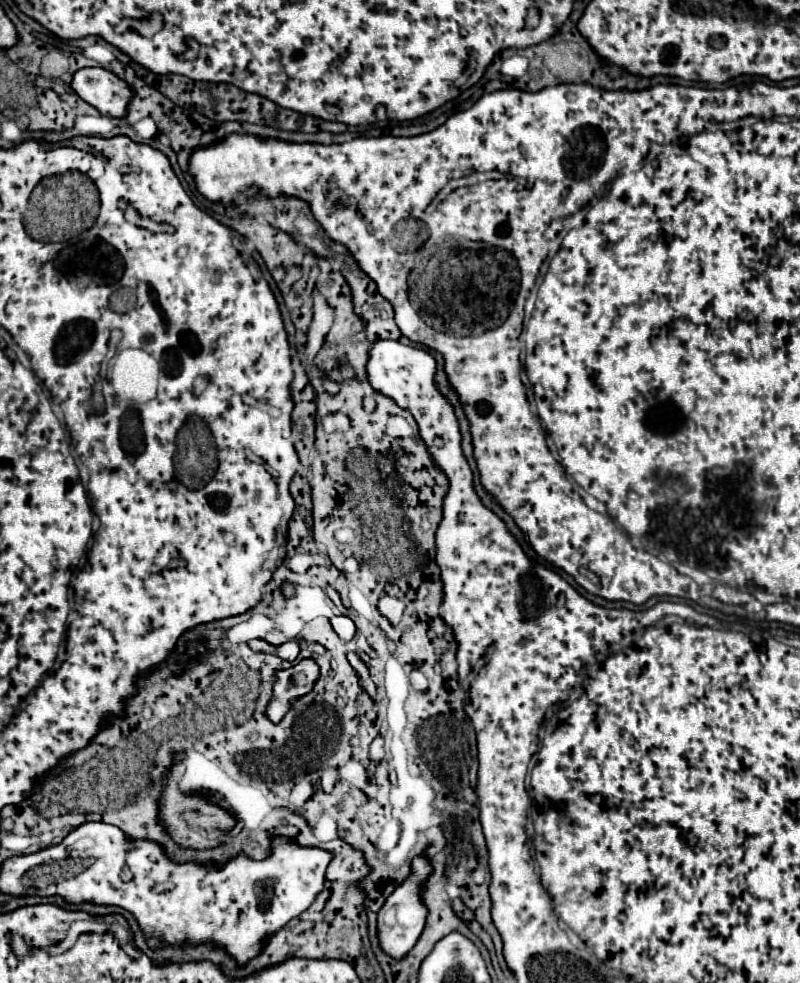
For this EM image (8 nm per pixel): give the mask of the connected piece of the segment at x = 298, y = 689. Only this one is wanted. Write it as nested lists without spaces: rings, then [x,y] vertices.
[[[303,658],[287,670],[277,670],[273,682],[273,696],[265,710],[267,720],[279,724],[283,716],[293,708],[293,702],[313,690],[319,676],[321,672],[313,658]]]

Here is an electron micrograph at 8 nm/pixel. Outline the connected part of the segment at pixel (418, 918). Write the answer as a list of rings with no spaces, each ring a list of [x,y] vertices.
[[[417,856],[413,860],[413,872],[411,876],[399,886],[395,888],[395,892],[385,900],[385,904],[381,906],[381,910],[377,912],[377,936],[379,936],[379,946],[381,950],[391,956],[393,960],[403,960],[411,948],[417,944],[423,926],[425,926],[425,916],[427,916],[427,908],[421,902],[421,886],[427,880],[431,872],[429,860],[423,856]]]

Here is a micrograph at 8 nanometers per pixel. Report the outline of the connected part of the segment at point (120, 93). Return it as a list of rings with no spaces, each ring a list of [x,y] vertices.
[[[83,68],[77,70],[71,88],[91,106],[95,106],[103,116],[123,118],[127,116],[127,104],[133,96],[125,80],[117,78],[113,72],[103,68]]]

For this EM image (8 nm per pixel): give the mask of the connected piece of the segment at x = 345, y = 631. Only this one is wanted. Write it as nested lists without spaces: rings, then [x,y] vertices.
[[[329,614],[329,618],[331,618],[331,622],[333,622],[333,626],[335,626],[335,630],[337,630],[337,634],[342,640],[346,642],[353,640],[357,628],[355,628],[355,622],[351,618],[335,616],[335,614]]]

